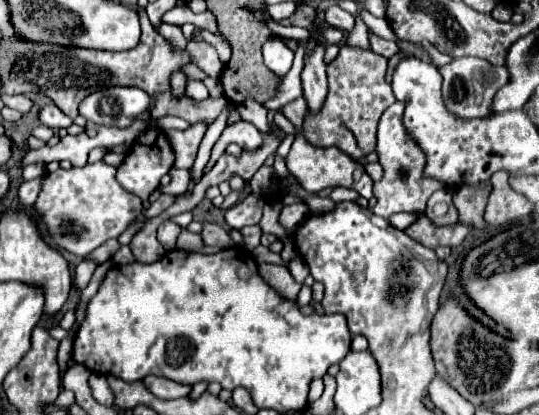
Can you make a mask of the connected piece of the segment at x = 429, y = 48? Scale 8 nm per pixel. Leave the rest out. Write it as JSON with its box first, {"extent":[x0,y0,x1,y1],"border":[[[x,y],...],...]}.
{"extent":[421,41,452,68],"border":[[[423,41],[421,43],[421,46],[425,51],[427,51],[430,58],[432,59],[433,64],[437,68],[442,67],[443,65],[446,65],[452,60],[451,56],[441,53],[433,46],[433,44],[429,43],[428,41]]]}

